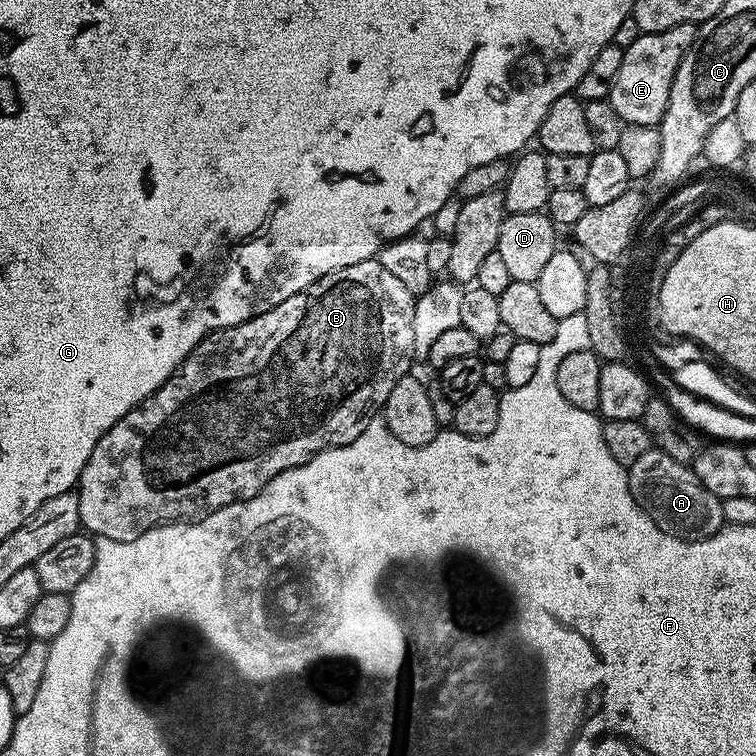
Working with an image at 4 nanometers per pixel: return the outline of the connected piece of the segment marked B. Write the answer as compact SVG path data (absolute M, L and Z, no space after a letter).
M379 259L363 260L362 262L354 262L354 266L342 266L342 270L334 270L330 274L326 274L322 278L318 278L318 282L314 282L306 290L302 290L298 294L294 294L290 298L286 298L286 302L282 302L278 306L274 306L269 312L258 314L254 318L250 318L246 322L242 322L233 328L220 328L217 332L209 332L204 337L203 342L192 351L184 361L180 363L180 367L176 369L173 376L165 382L157 392L150 394L147 400L143 400L139 406L132 408L124 415L114 426L110 426L110 430L106 430L106 434L102 434L102 438L98 442L98 446L94 446L94 454L90 454L90 458L86 462L86 466L82 470L78 481L78 514L80 515L80 526L85 533L91 534L96 538L113 540L114 542L130 542L134 538L138 538L146 530L156 528L160 524L169 522L195 522L204 516L209 516L214 510L218 510L222 506L230 506L239 500L249 500L254 498L254 494L258 494L266 487L270 481L278 474L282 474L291 468L297 468L305 464L311 456L315 456L318 452L323 452L325 448L337 448L343 444L354 442L354 438L358 438L358 434L362 434L362 430L366 430L368 423L383 409L386 398L390 398L390 390L394 390L394 386L403 376L409 375L413 371L412 360L417 359L416 354L416 335L414 334L414 310L416 309L416 297L412 295L410 290L406 290L406 286L402 286L402 282L398 278L394 278L394 274L390 274L390 270L386 270L386 266L382 266Z

